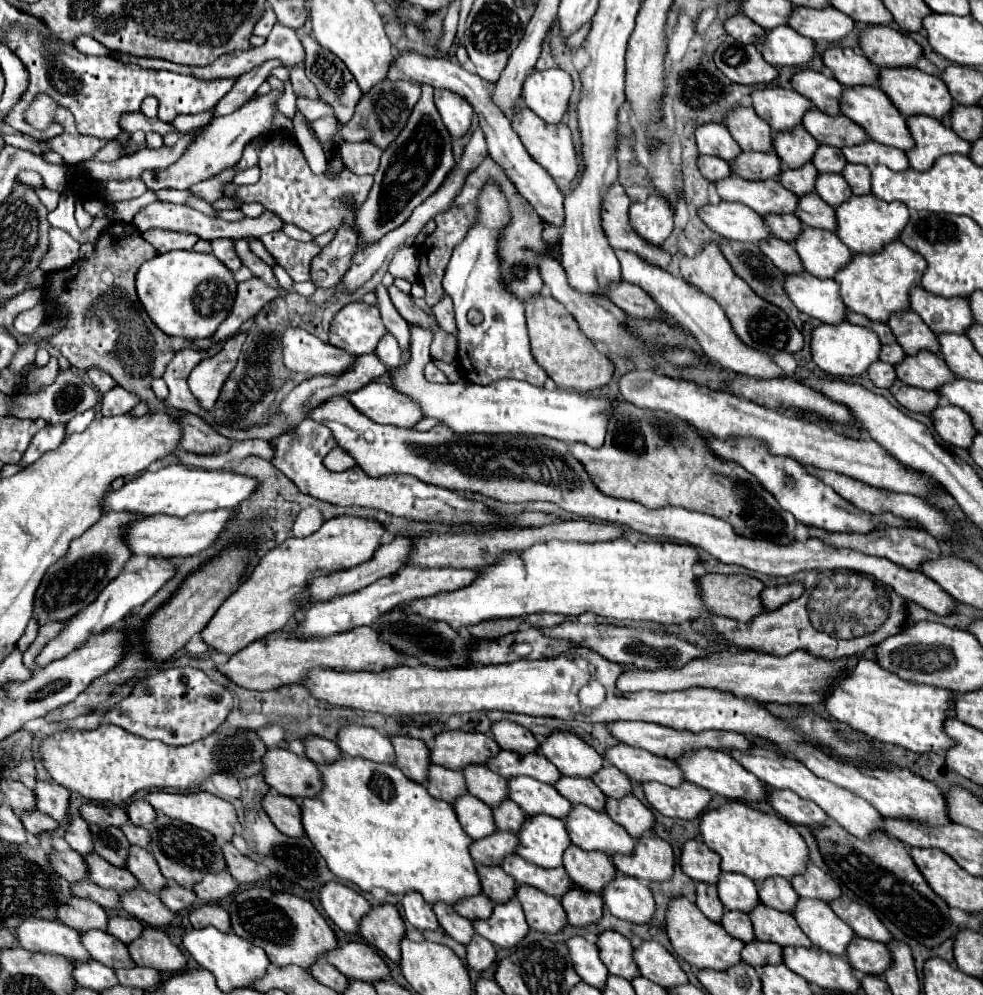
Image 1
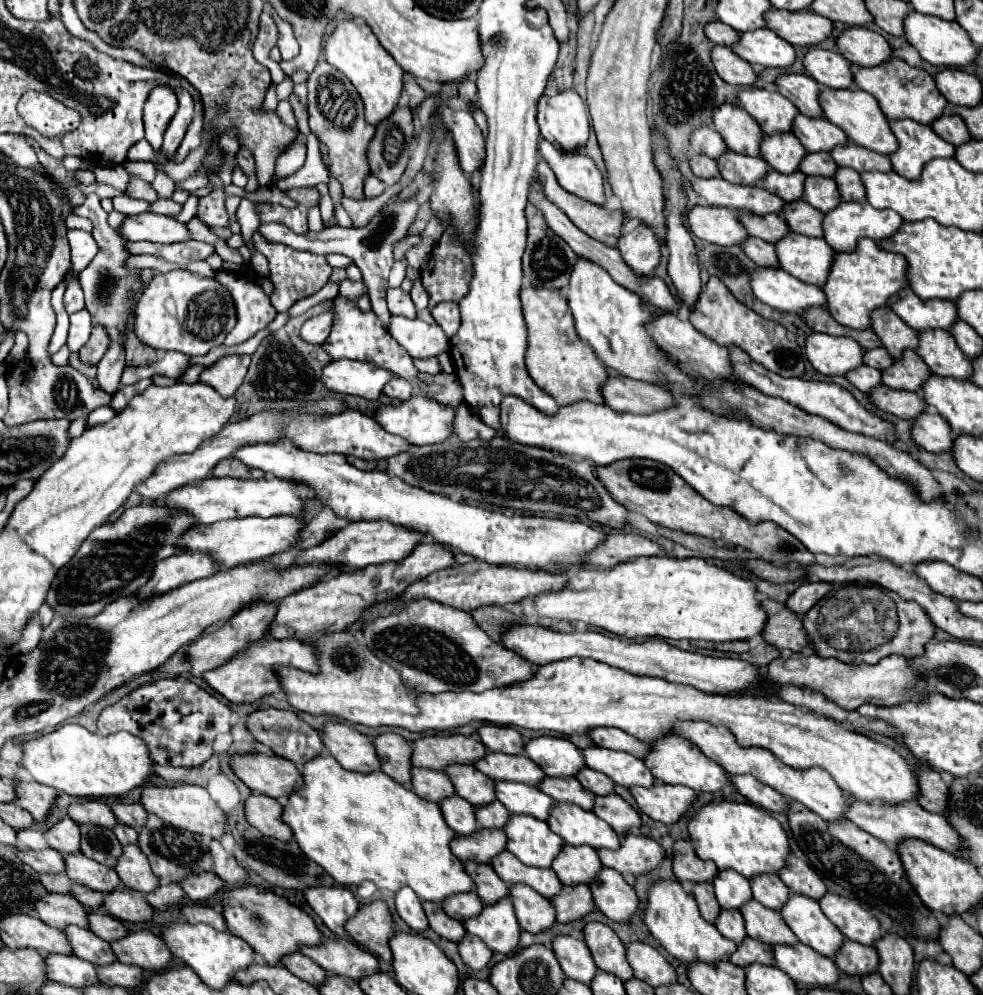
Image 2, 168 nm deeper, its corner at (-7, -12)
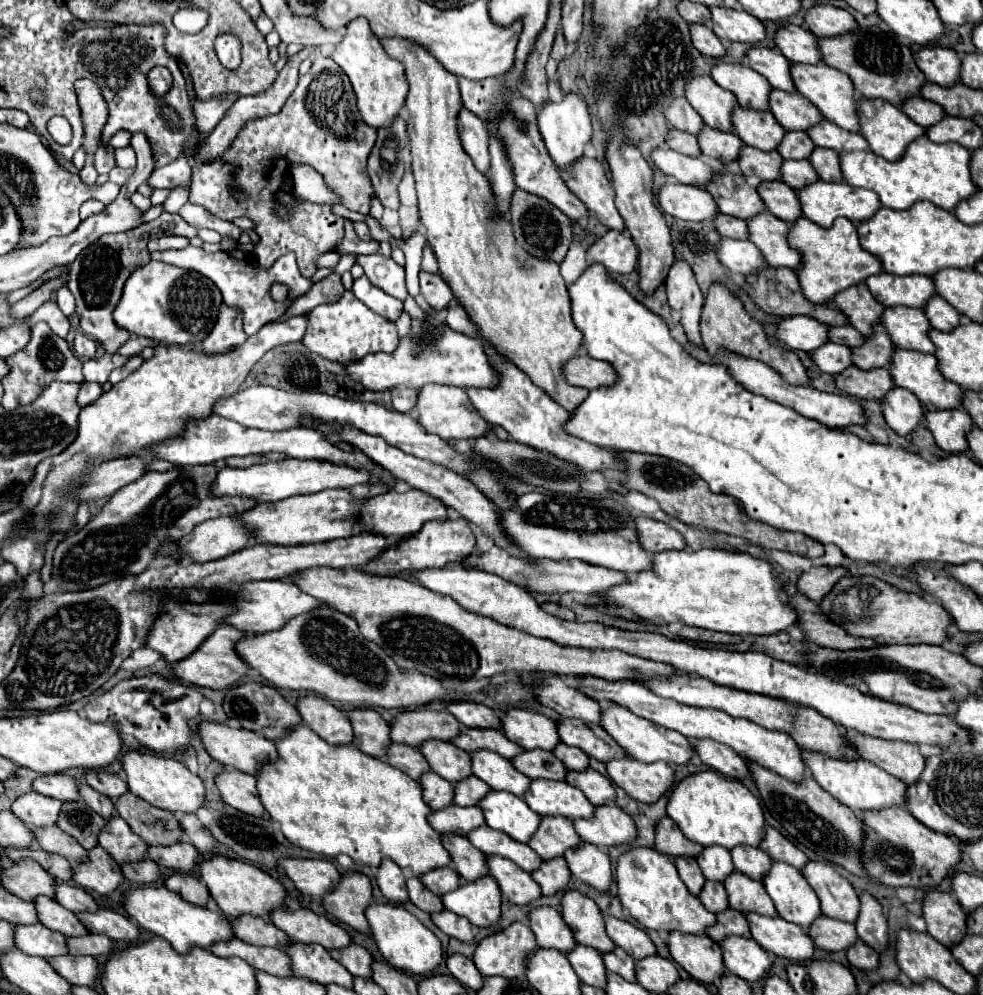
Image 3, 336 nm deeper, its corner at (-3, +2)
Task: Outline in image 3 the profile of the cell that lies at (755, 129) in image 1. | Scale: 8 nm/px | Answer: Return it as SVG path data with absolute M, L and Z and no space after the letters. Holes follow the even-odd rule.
M694 76L686 82L686 100L700 114L706 126L716 130L732 130L728 112L736 106L736 98L720 88L710 76Z

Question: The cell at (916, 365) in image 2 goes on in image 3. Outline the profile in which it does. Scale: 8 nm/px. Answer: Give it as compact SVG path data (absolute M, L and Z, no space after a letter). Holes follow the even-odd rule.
M874 324L872 336L868 336L862 346L850 348L852 350L852 364L862 370L872 370L872 368L882 368L882 366L886 368L894 348L896 346L892 344L892 340L888 340L884 326Z

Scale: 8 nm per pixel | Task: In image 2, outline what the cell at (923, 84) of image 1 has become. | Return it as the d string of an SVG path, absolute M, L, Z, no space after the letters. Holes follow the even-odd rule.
M892 58L890 62L884 62L884 66L874 66L874 68L852 66L852 74L856 78L858 88L876 96L876 100L888 120L910 118L910 120L916 120L922 124L932 124L936 118L940 118L944 114L944 108L948 104L946 98L936 88L934 78L926 70L912 68L900 58Z

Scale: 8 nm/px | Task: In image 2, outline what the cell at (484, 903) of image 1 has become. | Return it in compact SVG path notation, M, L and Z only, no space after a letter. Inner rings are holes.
M476 892L456 894L456 898L450 898L450 900L448 900L446 904L442 904L442 906L444 906L444 912L446 912L446 914L450 914L452 918L456 918L456 920L460 920L460 922L464 922L464 918L468 920L468 918L478 916L478 914L482 912L482 908L484 908L484 904L482 904L482 900L478 898Z

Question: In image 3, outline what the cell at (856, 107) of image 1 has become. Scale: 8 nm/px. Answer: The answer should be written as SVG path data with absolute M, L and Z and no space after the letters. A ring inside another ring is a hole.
M818 62L814 66L808 66L808 64L792 64L790 66L790 76L792 76L792 82L794 82L796 90L804 98L808 98L820 110L820 114L826 120L830 120L830 122L834 122L840 128L846 128L850 132L858 132L860 130L860 124L856 122L854 88L852 88L852 82L848 80L848 76L844 76L844 72L838 72L832 66L826 66L824 62Z

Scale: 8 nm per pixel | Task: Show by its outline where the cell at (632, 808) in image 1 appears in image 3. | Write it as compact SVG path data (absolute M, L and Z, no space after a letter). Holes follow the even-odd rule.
M586 768L584 772L574 772L574 770L568 770L566 774L566 782L570 786L576 786L584 792L584 796L594 804L594 806L600 806L600 804L612 804L614 802L614 786L612 782L598 774L596 770L592 768Z

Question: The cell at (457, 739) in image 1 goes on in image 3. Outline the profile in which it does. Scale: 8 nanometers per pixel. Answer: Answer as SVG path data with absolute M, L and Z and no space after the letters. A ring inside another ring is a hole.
M428 706L398 712L390 722L390 738L408 746L420 746L428 738L450 740L460 732L462 726L450 712L436 712Z

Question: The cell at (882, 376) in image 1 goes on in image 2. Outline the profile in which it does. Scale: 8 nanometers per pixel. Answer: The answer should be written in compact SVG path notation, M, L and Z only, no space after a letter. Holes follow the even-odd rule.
M860 366L860 370L854 370L846 378L862 392L872 392L874 388L882 386L882 372L870 366Z

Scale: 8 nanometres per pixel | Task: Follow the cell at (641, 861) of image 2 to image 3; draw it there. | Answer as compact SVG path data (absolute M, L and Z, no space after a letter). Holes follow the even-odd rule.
M616 804L594 806L590 820L572 820L578 836L596 846L616 846L636 838L634 820Z

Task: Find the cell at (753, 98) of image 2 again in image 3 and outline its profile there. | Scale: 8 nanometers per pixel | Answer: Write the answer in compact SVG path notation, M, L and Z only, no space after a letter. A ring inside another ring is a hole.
M720 62L712 66L710 78L724 90L730 90L736 96L738 106L752 110L768 108L768 92L772 88L762 80L758 72L752 72L752 68L732 62Z

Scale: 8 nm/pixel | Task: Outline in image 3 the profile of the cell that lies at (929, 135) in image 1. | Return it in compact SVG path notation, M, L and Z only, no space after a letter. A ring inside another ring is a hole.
M858 98L858 100L856 100L856 112L858 112L858 120L860 120L860 132L862 132L862 136L866 138L870 150L872 150L874 154L890 160L890 162L898 160L898 158L904 154L906 146L908 146L914 138L926 134L926 130L920 128L916 122L910 122L908 116L904 116L904 112L900 112L900 108L896 108L896 106L892 106L892 104L884 102L884 100Z

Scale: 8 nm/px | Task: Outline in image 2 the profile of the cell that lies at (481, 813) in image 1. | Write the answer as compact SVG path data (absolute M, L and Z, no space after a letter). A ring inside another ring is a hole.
M448 798L448 802L440 804L442 814L446 818L446 824L460 836L470 836L478 830L476 822L476 810L470 802L464 802L464 798Z

